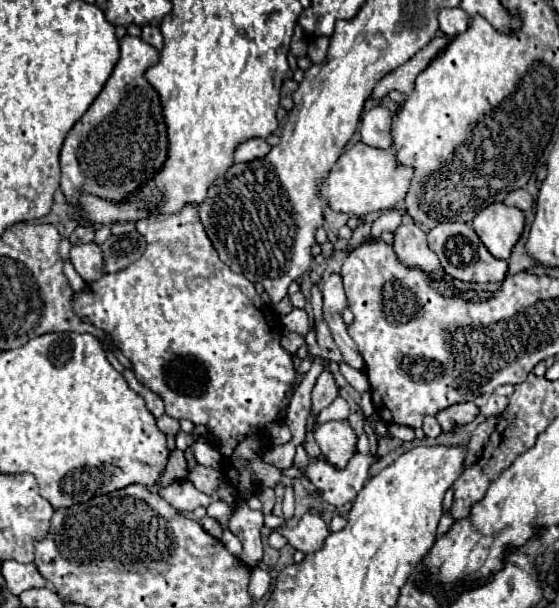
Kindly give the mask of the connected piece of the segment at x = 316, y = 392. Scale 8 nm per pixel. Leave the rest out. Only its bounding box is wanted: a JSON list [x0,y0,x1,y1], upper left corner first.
[312,370,339,414]

